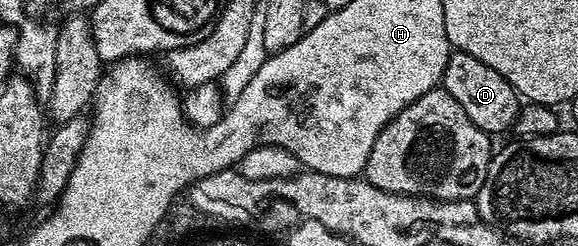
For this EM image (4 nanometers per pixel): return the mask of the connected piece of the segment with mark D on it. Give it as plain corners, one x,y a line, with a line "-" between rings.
452,50
441,87
451,94
453,101
457,101
461,109
465,109
465,113
469,113
469,121
473,121
473,125
477,125
488,135
498,137
502,131
510,132
514,128
521,97
513,89
513,85
509,85
509,81
505,81
505,77
497,73
497,69
489,69
485,61
477,61
477,57
464,51

